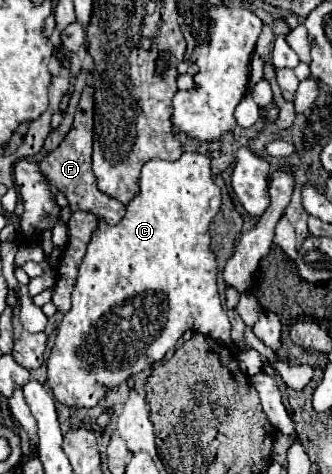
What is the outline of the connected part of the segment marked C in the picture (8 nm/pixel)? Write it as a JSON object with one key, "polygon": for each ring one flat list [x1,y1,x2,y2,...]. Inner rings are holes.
{"polygon":[[185,152,175,162,149,160,141,170,139,186,141,186,139,196,135,196,127,204,127,214,123,216,123,220,119,224,109,226,109,224,103,224,103,220,99,220,99,228,93,232,93,238,89,242,83,264,79,266,77,284,75,284,75,290,73,290,73,296,71,296,73,306,65,314,63,322,57,328,57,338,55,338,55,344,53,344,49,360,47,360,47,384,53,390,55,400,69,406,69,408,93,408,93,406,97,406,107,390,115,390,123,380,129,380,133,374,149,368,157,360,163,360,169,354,169,350,173,352,177,340,183,336,185,330,203,332,205,336,211,336,213,340,217,340,219,344,225,344,225,346,229,346,233,342,231,340,231,324,229,324,229,318,223,312,223,306,221,306,221,300,219,300,215,254,209,248,209,240,211,240,209,238,209,224,211,224,211,220,215,218,215,214,219,212,219,206,221,206,221,188,217,186,215,176,211,172,211,158,207,154,199,154,199,152]]}

